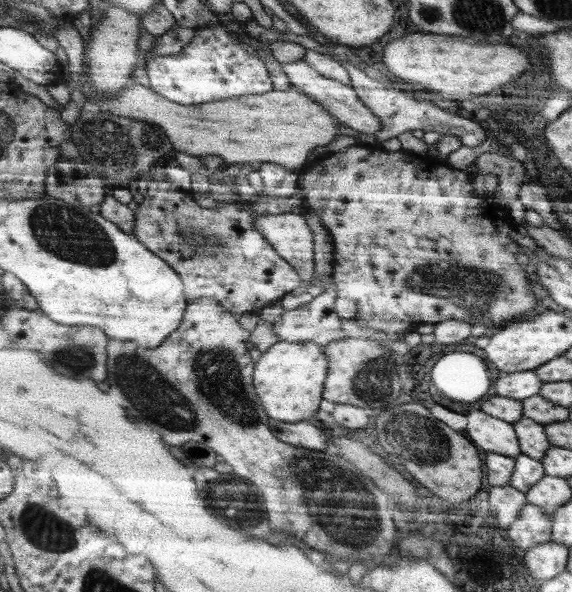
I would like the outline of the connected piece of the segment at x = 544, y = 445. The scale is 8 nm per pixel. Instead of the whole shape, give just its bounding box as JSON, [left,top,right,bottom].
[514,417,552,460]

